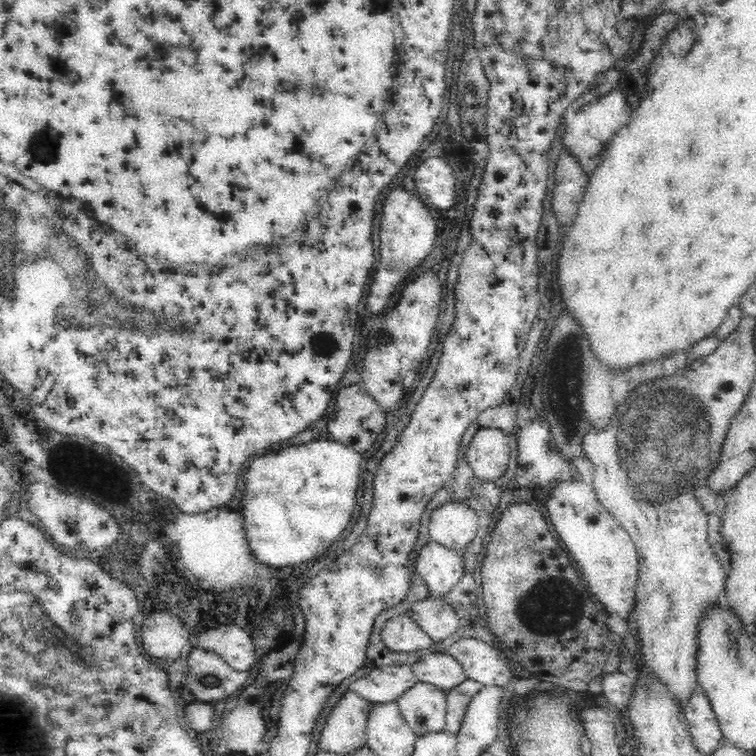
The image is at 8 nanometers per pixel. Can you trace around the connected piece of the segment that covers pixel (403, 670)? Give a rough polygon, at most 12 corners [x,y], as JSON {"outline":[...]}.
{"outline":[[411,665],[369,667],[348,687],[371,703],[395,701],[418,681]]}

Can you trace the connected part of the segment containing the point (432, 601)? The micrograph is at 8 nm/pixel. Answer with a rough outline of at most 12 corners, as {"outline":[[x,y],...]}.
{"outline":[[428,595],[408,615],[432,642],[445,642],[459,626],[444,597]]}

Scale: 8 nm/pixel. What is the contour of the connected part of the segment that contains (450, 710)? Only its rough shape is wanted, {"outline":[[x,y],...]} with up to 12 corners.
{"outline":[[466,677],[445,691],[444,730],[455,735],[483,684]]}

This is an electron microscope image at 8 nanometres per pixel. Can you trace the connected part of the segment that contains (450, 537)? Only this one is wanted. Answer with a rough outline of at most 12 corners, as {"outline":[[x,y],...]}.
{"outline":[[468,502],[431,512],[429,538],[462,553],[476,536]]}

